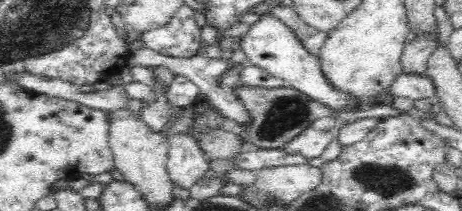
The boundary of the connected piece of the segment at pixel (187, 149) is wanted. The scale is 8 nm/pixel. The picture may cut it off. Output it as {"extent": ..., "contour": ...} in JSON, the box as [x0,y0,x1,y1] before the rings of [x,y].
{"extent":[167,137,208,192],"contour":[[[170,137],[171,149],[167,158],[167,170],[172,183],[189,192],[193,186],[201,184],[207,170],[208,159],[203,155],[196,141],[190,137]]]}

